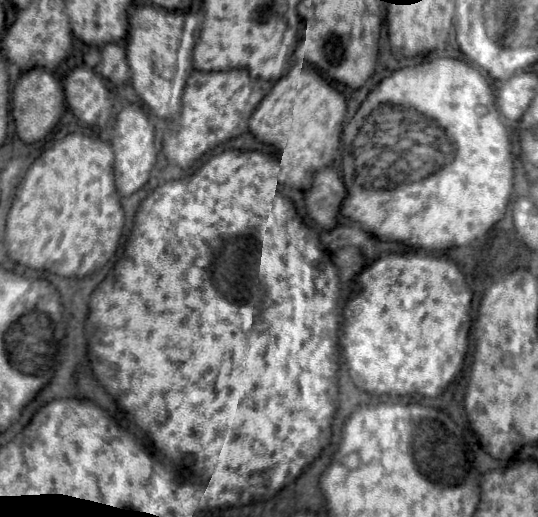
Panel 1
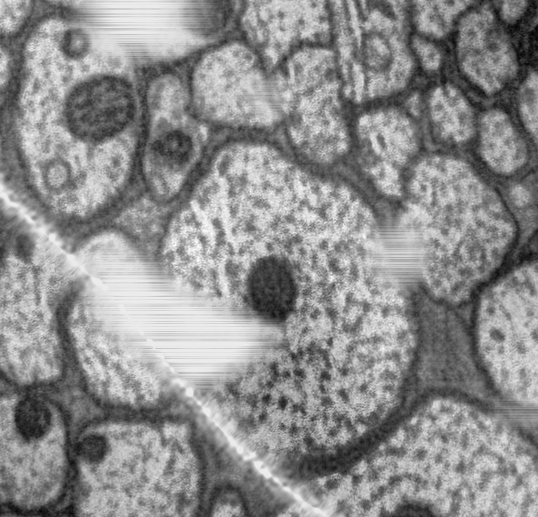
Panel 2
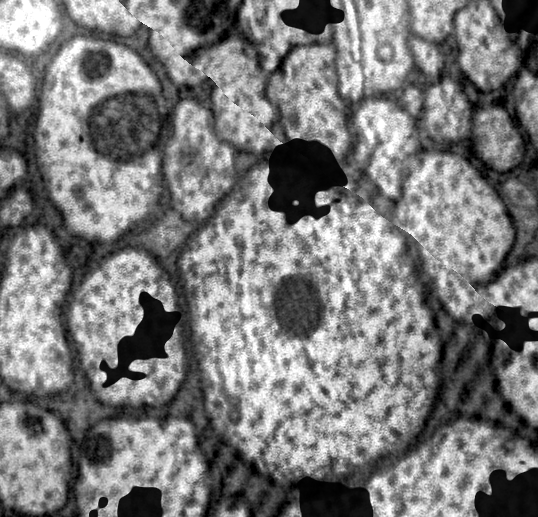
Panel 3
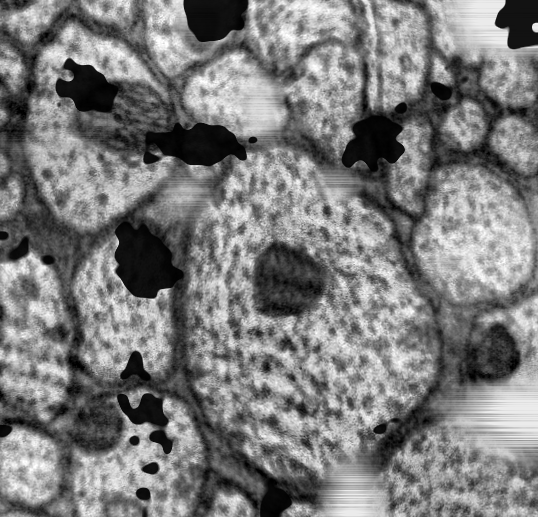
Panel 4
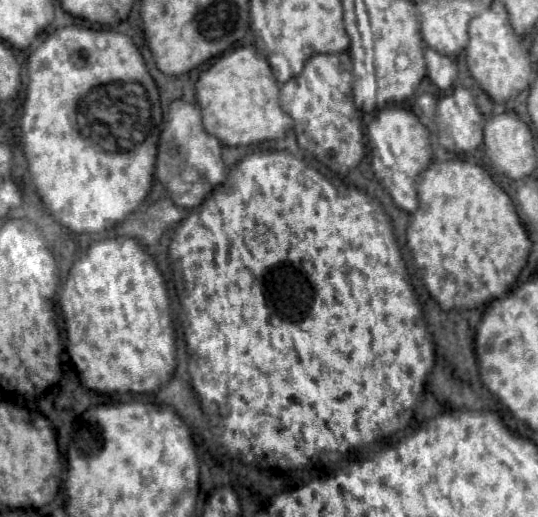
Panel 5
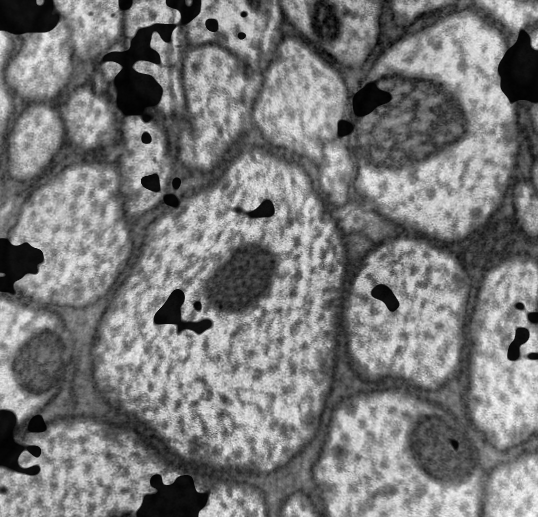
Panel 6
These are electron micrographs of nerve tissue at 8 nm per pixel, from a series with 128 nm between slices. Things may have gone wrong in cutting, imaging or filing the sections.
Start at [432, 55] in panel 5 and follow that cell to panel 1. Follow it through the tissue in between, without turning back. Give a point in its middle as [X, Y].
[114, 67]

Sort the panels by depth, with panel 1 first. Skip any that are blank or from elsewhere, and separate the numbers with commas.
1, 6, 4, 5, 3, 2

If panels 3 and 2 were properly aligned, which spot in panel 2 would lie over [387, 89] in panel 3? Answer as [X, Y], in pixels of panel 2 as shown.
[391, 91]

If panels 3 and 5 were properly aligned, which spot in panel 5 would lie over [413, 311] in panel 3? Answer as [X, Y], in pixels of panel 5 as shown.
[400, 300]

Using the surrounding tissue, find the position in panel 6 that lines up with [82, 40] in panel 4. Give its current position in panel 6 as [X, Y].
[458, 29]

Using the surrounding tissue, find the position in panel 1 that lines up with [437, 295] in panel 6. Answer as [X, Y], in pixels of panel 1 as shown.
[437, 309]

